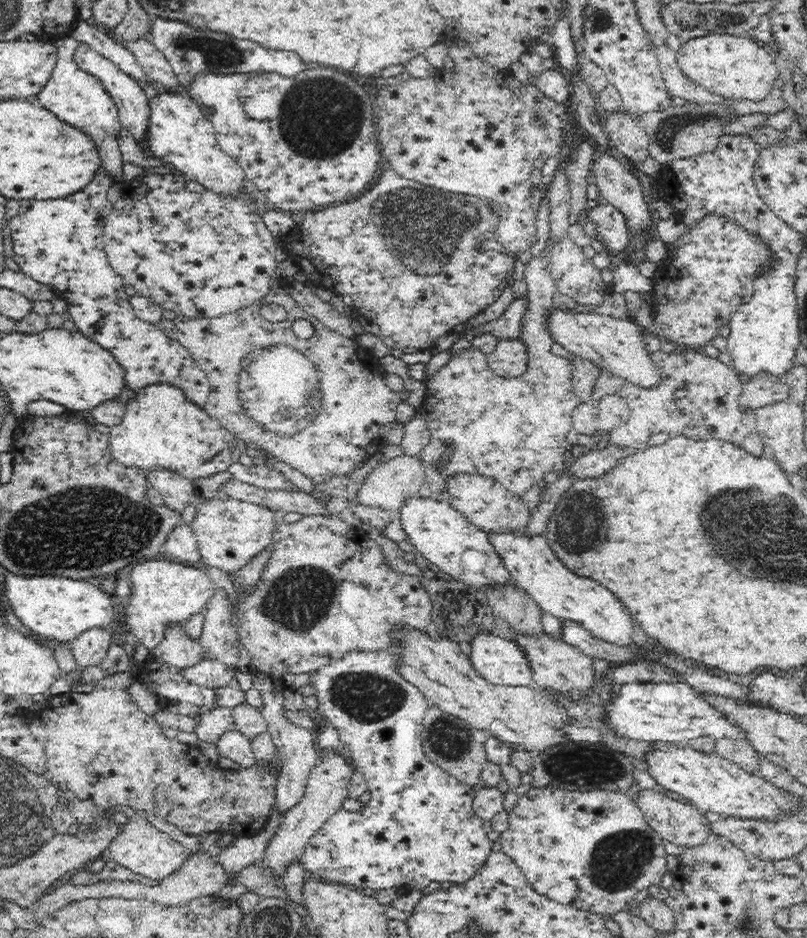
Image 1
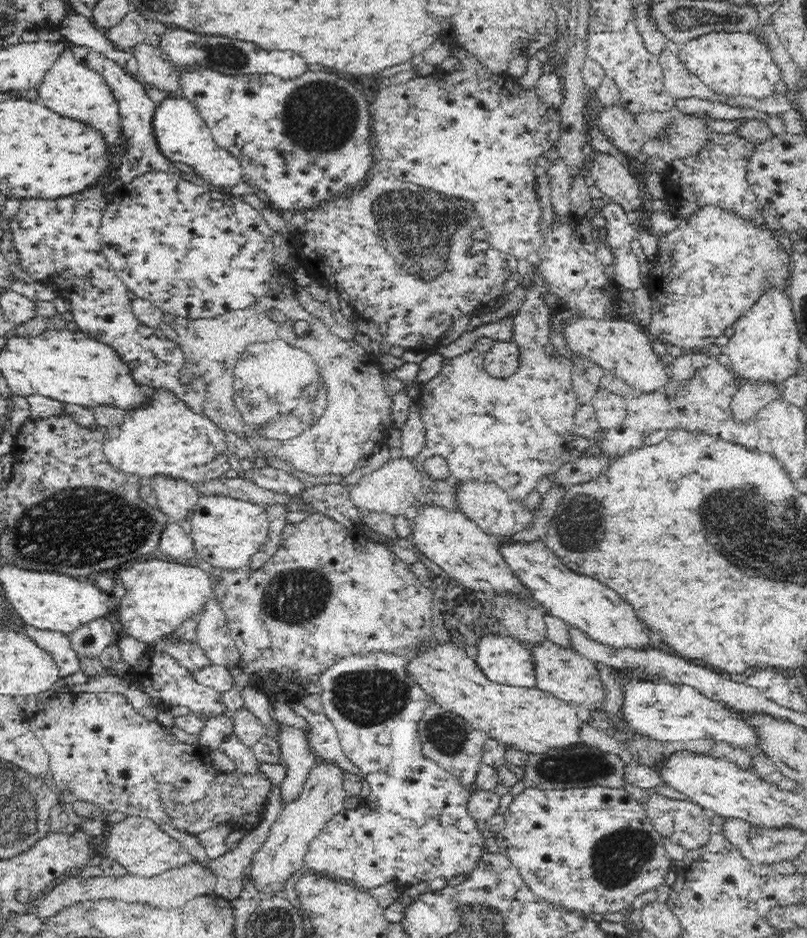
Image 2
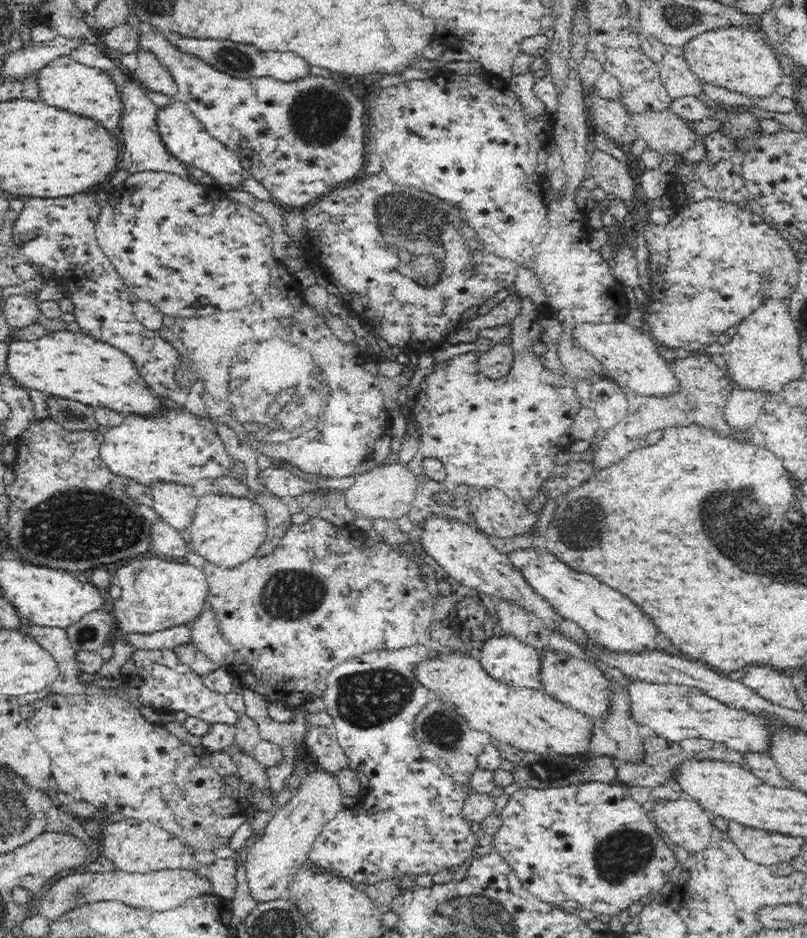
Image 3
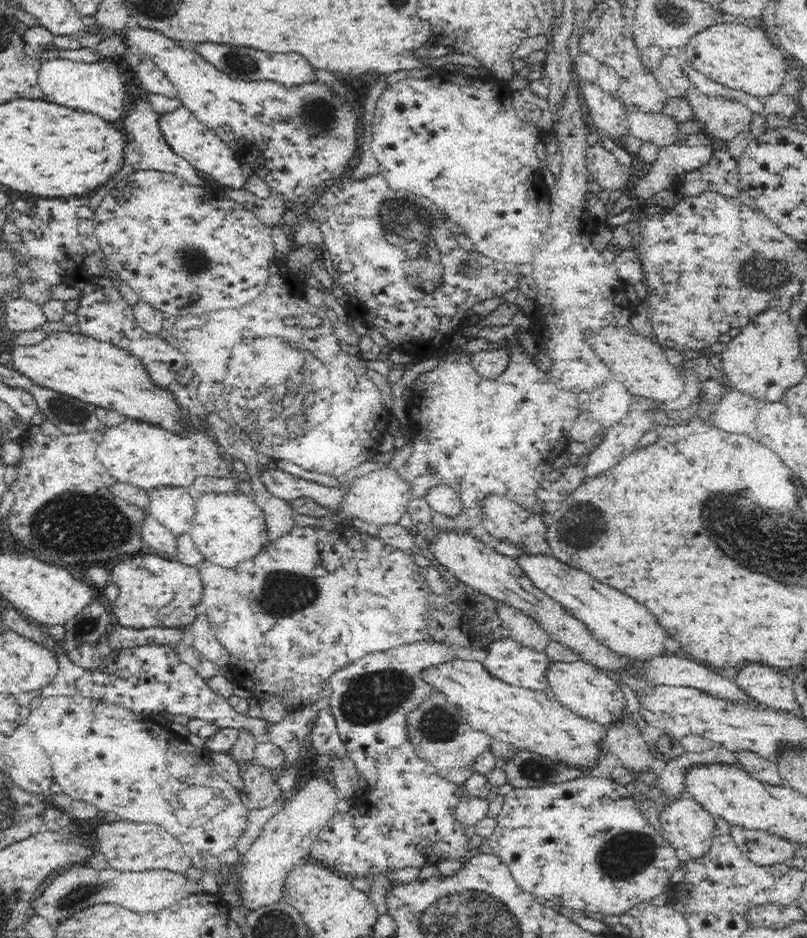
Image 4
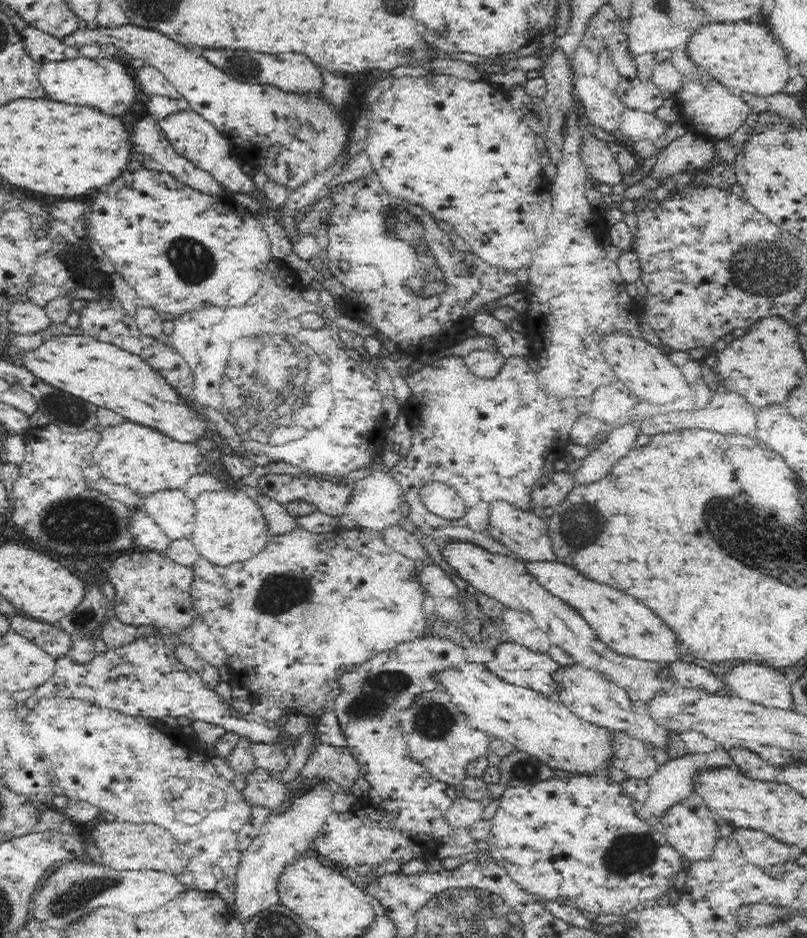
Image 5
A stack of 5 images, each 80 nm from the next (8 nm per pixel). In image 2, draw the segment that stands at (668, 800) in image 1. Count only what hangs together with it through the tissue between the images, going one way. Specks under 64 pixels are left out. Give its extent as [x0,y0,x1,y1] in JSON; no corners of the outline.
[646,793,716,851]

